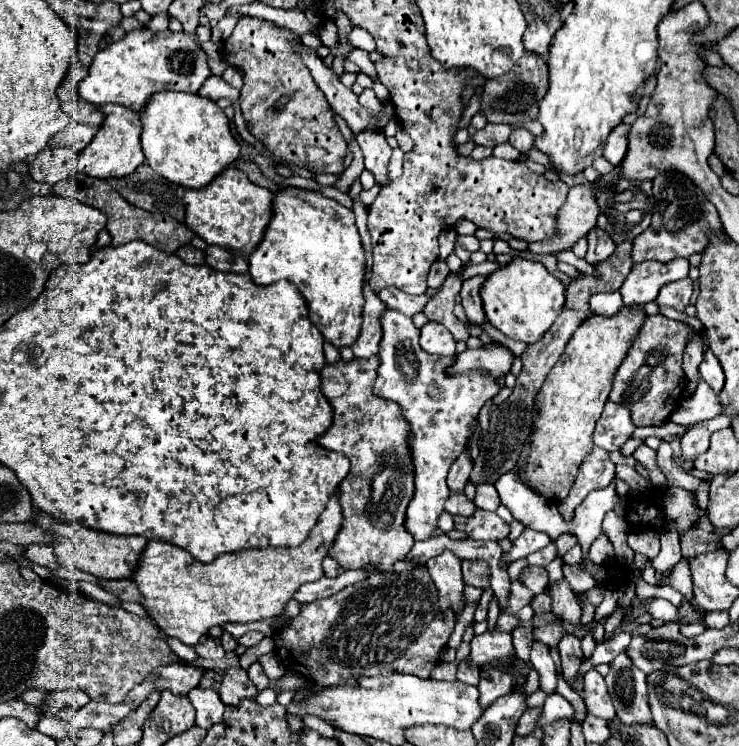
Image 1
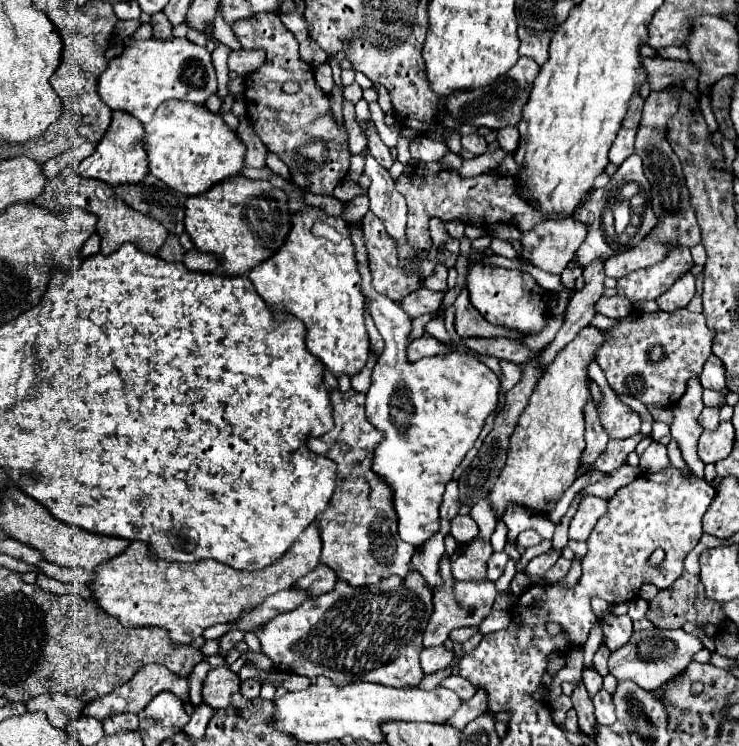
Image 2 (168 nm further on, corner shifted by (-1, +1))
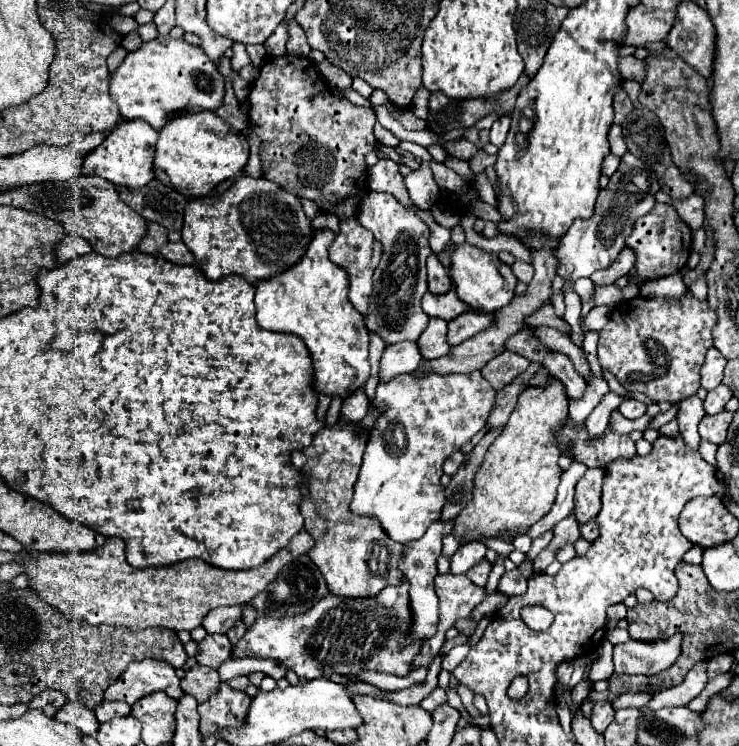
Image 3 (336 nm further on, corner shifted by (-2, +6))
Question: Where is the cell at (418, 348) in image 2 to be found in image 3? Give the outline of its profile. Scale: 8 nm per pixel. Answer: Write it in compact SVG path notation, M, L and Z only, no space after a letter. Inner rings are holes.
M398 342L384 350L380 360L380 380L390 380L394 374L414 372L422 364L418 342Z

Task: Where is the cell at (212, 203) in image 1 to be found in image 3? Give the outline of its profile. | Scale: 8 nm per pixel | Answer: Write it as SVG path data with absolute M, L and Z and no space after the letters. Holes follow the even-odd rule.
M242 176L216 198L214 196L194 198L186 204L186 210L184 210L182 240L196 256L200 270L210 280L224 278L226 274L240 274L250 284L256 284L262 278L270 278L290 268L302 256L302 250L306 250L310 242L310 234L312 234L312 224L306 218L298 198L266 178L256 180L250 176Z

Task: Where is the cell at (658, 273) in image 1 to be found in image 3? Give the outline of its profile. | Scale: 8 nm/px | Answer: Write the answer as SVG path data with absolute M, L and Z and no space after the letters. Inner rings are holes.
M656 204L654 210L646 216L642 216L630 234L626 238L626 244L638 252L636 258L636 280L650 282L656 278L664 278L670 274L680 272L690 256L690 244L692 244L692 232L688 224L682 222L676 208L672 204Z

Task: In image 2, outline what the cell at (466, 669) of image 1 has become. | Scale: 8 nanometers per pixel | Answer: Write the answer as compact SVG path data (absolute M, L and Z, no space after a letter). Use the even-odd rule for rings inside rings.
M449 675L449 677L443 679L439 685L441 685L441 687L447 687L447 689L453 689L455 693L459 693L459 697L461 697L463 701L469 701L469 699L477 693L477 689L475 689L467 679L463 679L463 677L459 677L459 675Z

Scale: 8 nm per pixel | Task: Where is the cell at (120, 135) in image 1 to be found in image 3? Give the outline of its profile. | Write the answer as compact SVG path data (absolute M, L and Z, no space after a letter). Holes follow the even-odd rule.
M122 120L118 126L112 128L112 132L106 136L106 140L90 150L84 156L84 174L94 174L100 178L110 180L116 186L126 186L126 188L142 188L146 186L152 178L152 160L154 160L154 146L158 140L158 132L142 120Z

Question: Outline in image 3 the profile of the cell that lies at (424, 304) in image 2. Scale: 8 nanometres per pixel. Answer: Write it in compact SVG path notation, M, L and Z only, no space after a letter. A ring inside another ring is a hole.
M454 290L446 292L446 294L426 292L422 296L422 310L428 316L438 316L438 318L444 318L444 320L452 320L454 316L468 310L468 306L456 296Z

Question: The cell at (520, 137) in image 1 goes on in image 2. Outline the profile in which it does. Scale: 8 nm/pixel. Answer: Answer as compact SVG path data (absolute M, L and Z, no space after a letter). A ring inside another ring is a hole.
M503 127L497 131L497 141L499 141L499 147L505 151L505 153L513 153L519 145L519 131L517 127Z

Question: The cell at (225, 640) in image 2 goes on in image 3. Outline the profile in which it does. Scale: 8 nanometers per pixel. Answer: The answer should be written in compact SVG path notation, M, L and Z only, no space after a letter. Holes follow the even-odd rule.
M208 634L200 642L200 652L198 652L196 660L198 660L198 664L218 668L224 660L230 658L230 652L232 652L232 644L226 634Z

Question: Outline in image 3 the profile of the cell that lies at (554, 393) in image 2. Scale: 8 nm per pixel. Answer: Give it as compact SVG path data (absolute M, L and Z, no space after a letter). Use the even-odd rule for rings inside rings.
M550 376L546 386L530 386L524 390L506 428L486 452L482 468L476 474L472 502L456 518L454 534L458 538L476 540L480 534L496 538L502 532L522 534L530 524L550 512L562 474L558 466L562 452L554 438L568 418L568 404L570 398L556 376Z

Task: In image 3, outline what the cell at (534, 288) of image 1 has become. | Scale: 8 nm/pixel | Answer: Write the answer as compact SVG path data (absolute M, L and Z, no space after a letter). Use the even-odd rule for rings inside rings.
M462 244L452 254L452 280L456 286L456 294L462 302L472 306L478 312L498 312L500 308L508 306L514 298L514 288L518 284L518 278L510 270L508 264L500 262L496 254L484 252L480 248L474 248L470 244Z

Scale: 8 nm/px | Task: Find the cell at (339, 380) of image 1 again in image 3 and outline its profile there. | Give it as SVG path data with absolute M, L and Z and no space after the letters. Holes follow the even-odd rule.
M338 418L332 426L322 426L314 436L312 444L304 450L296 450L292 454L292 464L304 472L304 482L310 490L310 496L302 500L302 516L304 516L304 530L314 538L314 548L308 552L310 560L322 570L326 584L332 594L338 596L374 596L384 586L396 584L402 578L398 562L404 554L404 544L394 542L382 524L370 516L358 516L350 510L350 502L354 496L354 484L358 480L358 470L362 466L362 454L368 444L368 432L362 428L360 422L346 422Z

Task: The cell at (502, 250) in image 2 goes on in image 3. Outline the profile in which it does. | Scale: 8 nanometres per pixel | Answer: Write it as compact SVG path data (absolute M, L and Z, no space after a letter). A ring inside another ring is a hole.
M516 260L516 262L512 264L512 272L516 274L516 278L518 278L520 282L526 284L530 283L532 276L534 276L534 268L532 268L532 264L522 262L522 260Z

